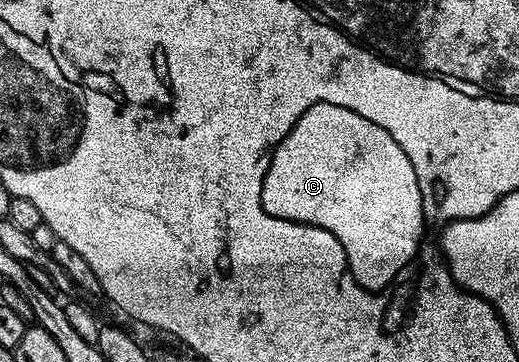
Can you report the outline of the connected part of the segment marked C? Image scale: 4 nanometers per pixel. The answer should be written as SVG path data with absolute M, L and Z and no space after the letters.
M318 103L305 109L305 113L299 118L297 125L293 125L293 129L275 146L274 151L270 152L270 157L271 164L265 173L265 181L261 189L261 201L265 213L278 219L313 225L317 229L325 229L329 233L333 233L333 237L337 237L337 241L341 241L341 249L345 249L351 276L367 291L379 293L387 289L383 287L389 286L410 265L411 258L419 251L419 238L423 235L423 223L425 224L421 189L417 185L417 173L413 173L413 165L409 161L405 149L401 149L401 145L397 145L397 141L393 141L393 137L389 133L385 133L385 129L381 129L381 125L373 125L373 121L361 117L361 113L353 113L353 109L345 109L341 105Z

